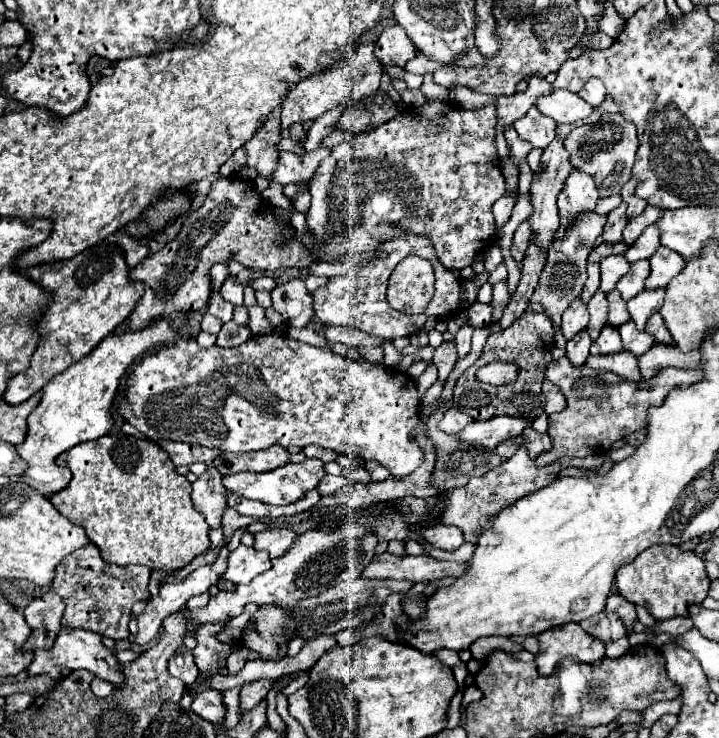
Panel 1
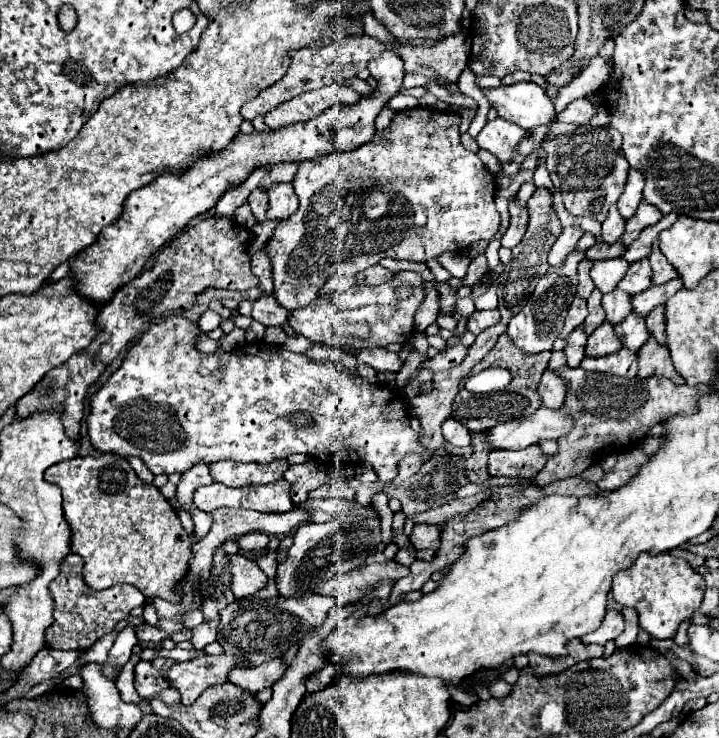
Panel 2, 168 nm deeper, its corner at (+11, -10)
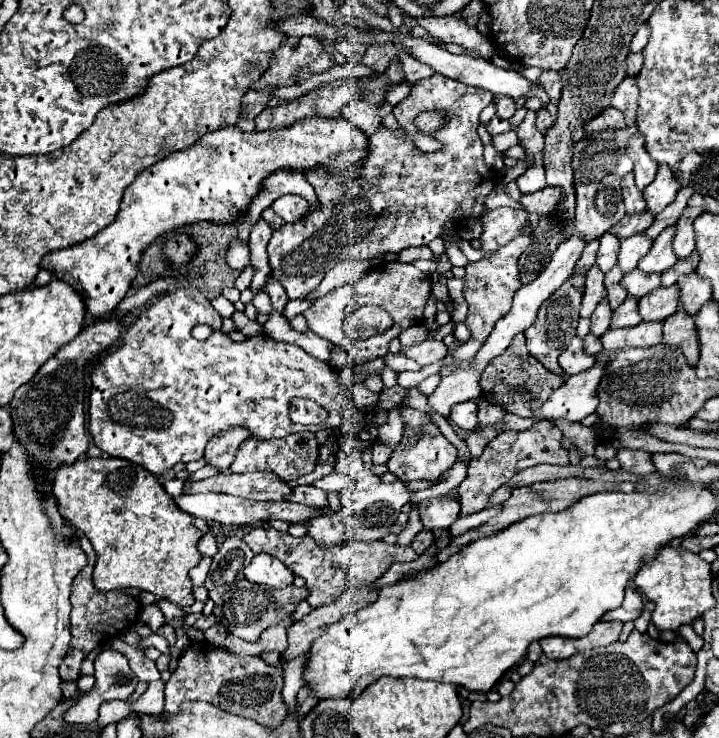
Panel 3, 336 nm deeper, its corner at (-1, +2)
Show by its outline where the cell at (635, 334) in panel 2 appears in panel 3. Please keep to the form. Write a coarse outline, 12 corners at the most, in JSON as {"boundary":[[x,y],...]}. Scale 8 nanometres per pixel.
{"boundary":[[676,284],[640,298],[640,316],[666,320],[678,310]]}

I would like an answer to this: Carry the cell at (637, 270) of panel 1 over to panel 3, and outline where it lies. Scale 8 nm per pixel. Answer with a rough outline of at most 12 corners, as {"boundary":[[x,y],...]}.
{"boundary":[[676,226],[664,228],[638,264],[642,272],[664,272],[676,264]]}

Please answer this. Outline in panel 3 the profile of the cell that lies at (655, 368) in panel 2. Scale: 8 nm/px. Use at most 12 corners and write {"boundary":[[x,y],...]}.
{"boundary":[[676,310],[664,320],[664,342],[698,364],[694,316]]}

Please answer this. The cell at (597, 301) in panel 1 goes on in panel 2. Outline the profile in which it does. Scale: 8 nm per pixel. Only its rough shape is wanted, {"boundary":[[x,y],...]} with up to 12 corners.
{"boundary":[[594,290],[588,298],[588,316],[582,324],[590,336],[604,322],[600,306],[602,292]]}

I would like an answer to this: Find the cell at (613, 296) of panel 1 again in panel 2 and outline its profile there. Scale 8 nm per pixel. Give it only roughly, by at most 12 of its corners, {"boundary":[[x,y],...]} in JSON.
{"boundary":[[620,290],[602,296],[606,322],[616,326],[632,312]]}

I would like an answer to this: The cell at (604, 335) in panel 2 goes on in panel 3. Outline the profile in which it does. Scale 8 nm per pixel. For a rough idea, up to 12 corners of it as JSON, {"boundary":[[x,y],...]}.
{"boundary":[[628,296],[612,314],[610,328],[642,322],[638,300]]}

